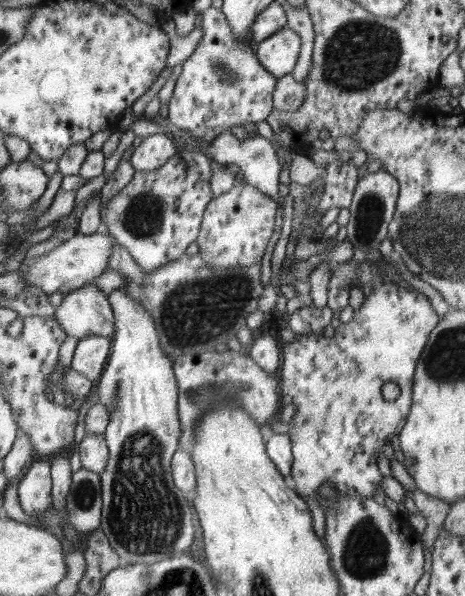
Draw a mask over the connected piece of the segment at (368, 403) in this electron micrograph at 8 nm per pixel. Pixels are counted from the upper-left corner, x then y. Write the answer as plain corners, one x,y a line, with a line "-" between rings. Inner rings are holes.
383,283
381,287
377,287
375,291
372,291
367,297
365,297
360,309
356,311
353,318
348,323
340,324
335,329
333,337
326,338
320,333
309,333
296,335
296,339
293,342
285,343
283,346
283,355
285,355
285,362
283,363
283,369
280,373
281,378
281,390
283,395
287,394
292,397
292,403
296,405
296,413
289,422
289,437
293,444
293,467
291,469
291,478
295,482
294,489
299,491
299,494
303,495
303,498
312,497
319,502
319,505
323,507
323,511
327,513
327,510
345,494
349,496
367,496
367,498
373,497
377,487
382,486
383,474
379,470
377,464
377,454
383,452
383,445
391,438
403,431
405,425
407,425
407,414
411,411
411,402
414,395
414,372
417,370
418,359
421,357
423,350
426,349
427,340
430,337
431,330
439,323
439,316
433,309
430,301
424,293
419,293
417,289
413,287
401,287
397,283
-
387,382
393,382
399,385
401,393
397,399
393,401
383,401
383,395
381,395
381,385
-
325,481
331,481
337,485
337,494
335,497
327,500
319,494
319,487
325,483

